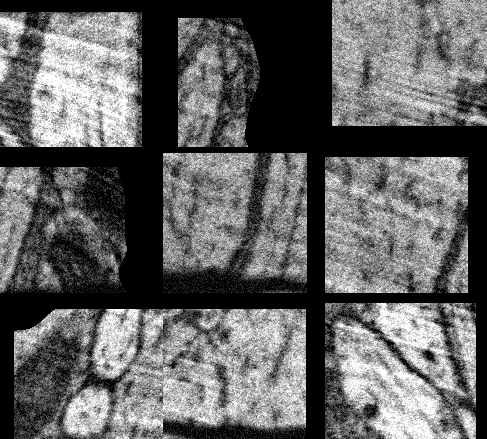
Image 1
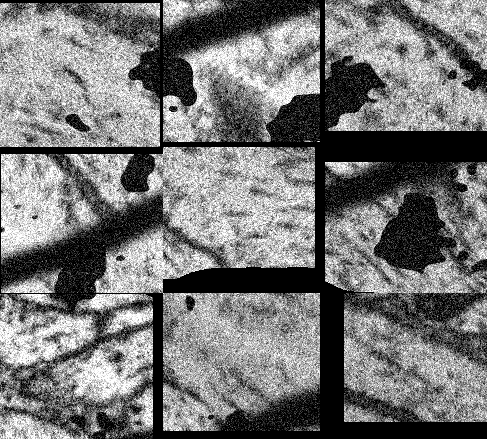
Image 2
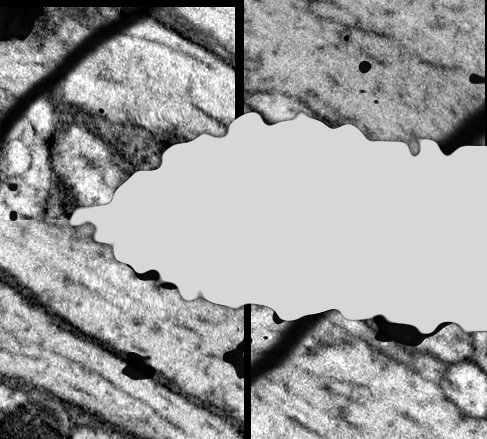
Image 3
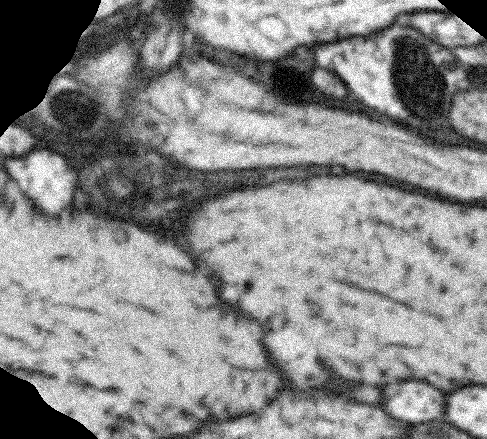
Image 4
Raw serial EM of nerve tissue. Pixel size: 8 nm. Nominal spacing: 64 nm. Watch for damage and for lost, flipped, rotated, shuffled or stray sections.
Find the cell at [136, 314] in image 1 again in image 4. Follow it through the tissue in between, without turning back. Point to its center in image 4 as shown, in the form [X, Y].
[486, 413]

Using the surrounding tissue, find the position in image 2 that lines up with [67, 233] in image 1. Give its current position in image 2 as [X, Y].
[428, 293]

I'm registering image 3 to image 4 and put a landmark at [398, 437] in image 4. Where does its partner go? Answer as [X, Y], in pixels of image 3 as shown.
[486, 356]

